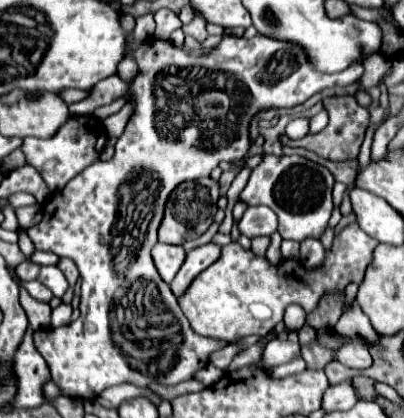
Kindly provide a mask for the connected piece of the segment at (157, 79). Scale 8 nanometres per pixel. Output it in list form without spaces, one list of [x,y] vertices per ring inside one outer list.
[[[262,35],[252,39],[224,37],[216,49],[200,57],[188,55],[170,41],[154,39],[144,49],[140,47],[136,51],[138,67],[144,73],[138,75],[132,85],[124,83],[120,77],[108,77],[90,91],[88,99],[68,105],[72,115],[92,113],[96,107],[112,103],[116,97],[130,91],[136,111],[120,135],[112,159],[86,167],[44,205],[44,219],[28,229],[28,235],[38,251],[52,251],[58,257],[72,259],[82,275],[80,317],[66,327],[34,333],[34,345],[48,363],[52,381],[62,387],[64,395],[94,399],[94,395],[100,395],[104,389],[122,383],[132,383],[136,387],[148,387],[150,381],[160,385],[178,385],[196,375],[200,359],[202,363],[208,363],[212,351],[228,345],[226,341],[214,341],[212,337],[202,337],[190,329],[174,293],[154,269],[150,249],[158,241],[156,233],[162,221],[164,203],[178,183],[208,177],[220,161],[240,161],[250,147],[248,123],[260,109],[294,107],[310,99],[320,89],[350,85],[364,75],[362,61],[366,57],[368,55],[342,73],[326,75],[318,73],[318,69],[310,65],[310,59],[302,53],[302,49],[298,49],[298,45],[274,41]]]

